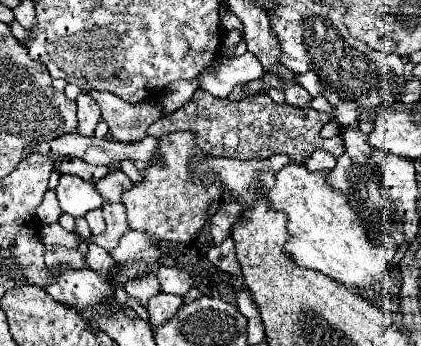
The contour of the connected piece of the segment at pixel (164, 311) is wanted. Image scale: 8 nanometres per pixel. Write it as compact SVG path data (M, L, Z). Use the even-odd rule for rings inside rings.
M160 292L158 296L152 296L152 300L148 300L148 314L150 314L150 326L156 330L160 328L166 320L170 320L172 316L176 316L176 312L180 310L180 306L184 304L182 296L172 296L172 294L164 294Z

